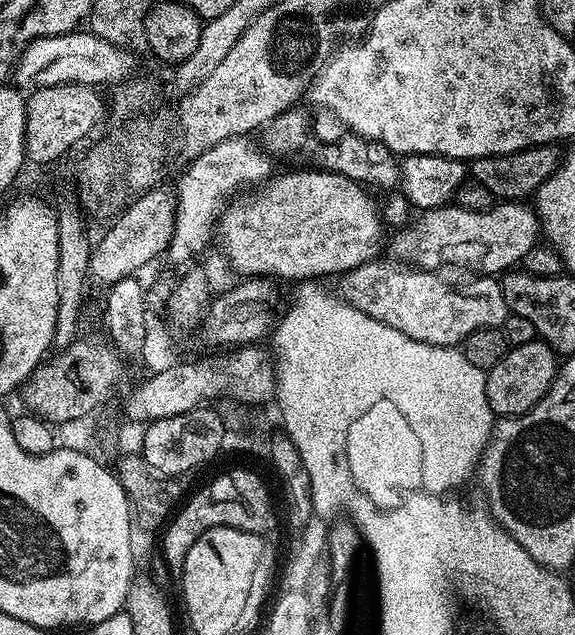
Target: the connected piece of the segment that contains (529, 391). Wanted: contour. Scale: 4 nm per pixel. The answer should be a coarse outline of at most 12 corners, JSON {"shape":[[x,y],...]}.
{"shape":[[543,339],[511,346],[486,373],[503,419],[530,412],[558,376]]}

